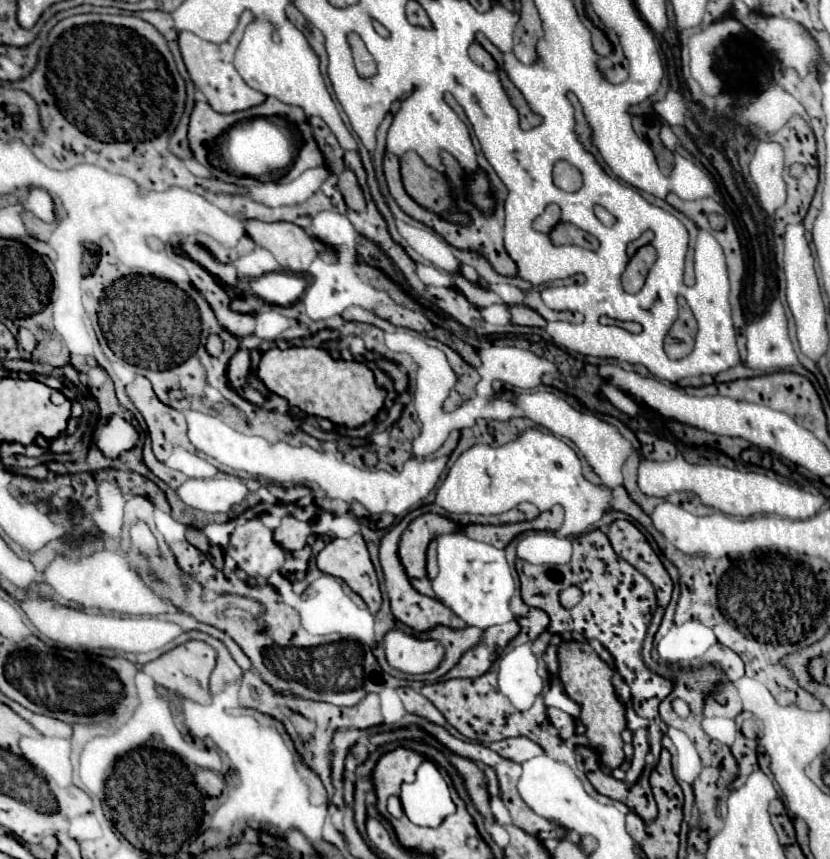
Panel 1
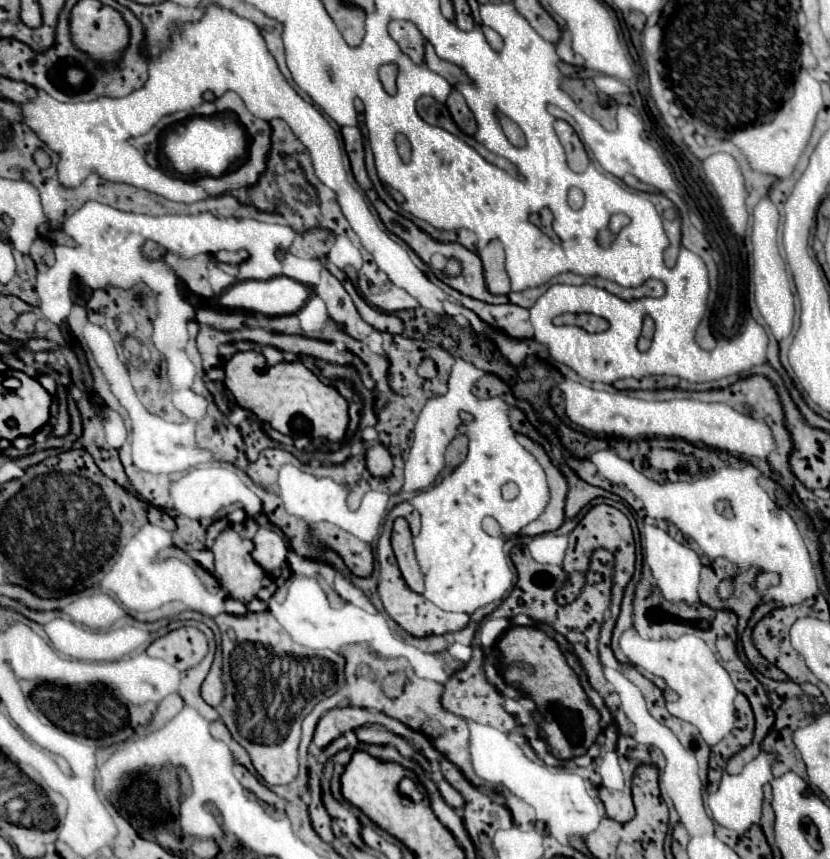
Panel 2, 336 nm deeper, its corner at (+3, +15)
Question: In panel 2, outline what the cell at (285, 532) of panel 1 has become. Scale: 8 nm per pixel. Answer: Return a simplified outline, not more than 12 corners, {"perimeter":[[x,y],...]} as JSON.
{"perimeter":[[259,528],[253,560],[273,574],[285,564],[281,532]]}

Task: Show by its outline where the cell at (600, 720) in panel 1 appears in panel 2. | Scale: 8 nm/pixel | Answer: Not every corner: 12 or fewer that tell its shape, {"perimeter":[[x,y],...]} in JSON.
{"perimeter":[[511,626],[499,672],[537,704],[559,760],[583,756],[599,712],[557,642]]}

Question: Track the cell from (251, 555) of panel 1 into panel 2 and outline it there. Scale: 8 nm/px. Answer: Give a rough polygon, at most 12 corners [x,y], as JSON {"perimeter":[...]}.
{"perimeter":[[231,528],[211,548],[219,584],[243,604],[265,576],[253,562],[251,540]]}

